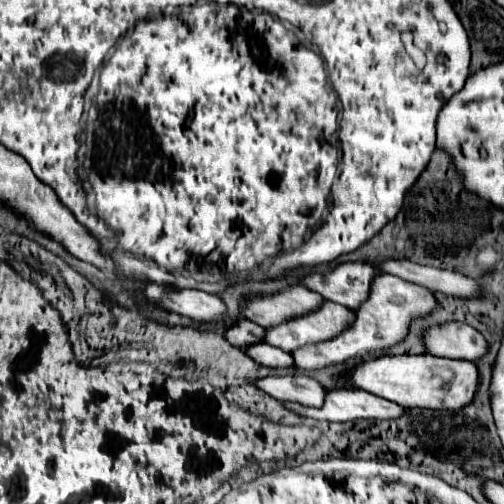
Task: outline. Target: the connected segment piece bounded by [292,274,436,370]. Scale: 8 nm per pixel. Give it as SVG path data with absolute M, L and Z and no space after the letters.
M378 274L374 276L374 282L370 284L370 294L358 310L354 310L354 322L344 330L344 334L338 334L338 338L330 338L326 342L314 342L314 346L308 346L308 352L294 350L294 366L296 368L324 368L328 364L340 364L346 362L348 358L360 356L370 350L386 348L402 340L408 332L410 320L414 316L422 316L430 310L436 308L436 300L432 292L424 286L404 282L398 276L392 274Z

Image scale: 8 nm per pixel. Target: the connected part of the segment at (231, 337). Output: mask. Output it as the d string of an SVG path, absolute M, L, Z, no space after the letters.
M238 320L234 326L226 330L224 338L236 348L246 348L248 344L256 344L264 338L264 328L250 320Z

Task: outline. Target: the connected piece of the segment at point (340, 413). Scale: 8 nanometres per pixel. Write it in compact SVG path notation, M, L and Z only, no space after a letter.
M358 388L326 390L326 404L322 408L298 406L296 402L282 402L282 404L286 410L302 418L314 418L326 422L348 422L360 418L388 420L388 418L398 418L402 414L402 406Z

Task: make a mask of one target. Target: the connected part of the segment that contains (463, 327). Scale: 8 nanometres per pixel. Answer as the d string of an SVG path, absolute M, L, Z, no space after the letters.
M448 322L444 326L430 326L424 330L424 348L432 356L478 360L486 354L488 344L484 336L464 322Z

